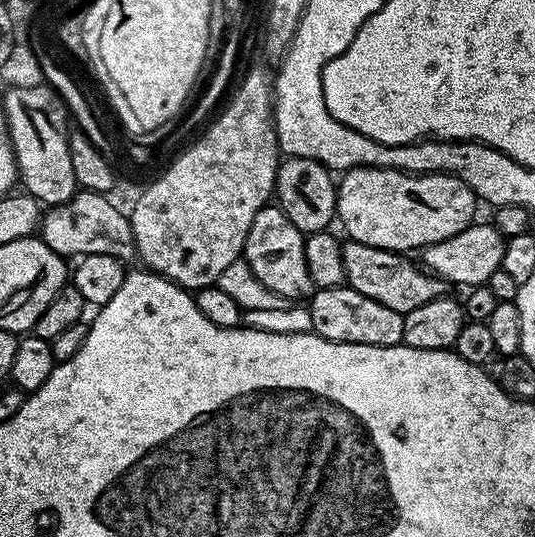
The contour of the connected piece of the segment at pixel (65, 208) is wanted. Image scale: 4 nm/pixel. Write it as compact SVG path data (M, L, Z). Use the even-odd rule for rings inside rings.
M76 190L75 196L67 203L61 203L50 208L51 211L42 216L41 219L41 238L43 242L52 245L59 243L91 243L90 250L94 253L105 253L106 255L122 256L122 251L134 252L135 238L131 228L130 218L126 214L119 215L119 211L110 203L106 194L98 191Z

